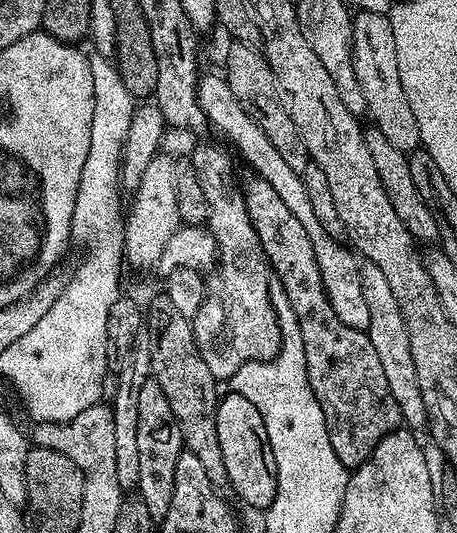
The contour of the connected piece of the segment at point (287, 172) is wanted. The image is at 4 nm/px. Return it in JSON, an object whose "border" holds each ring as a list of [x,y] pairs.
{"border":[[[203,72],[199,76],[198,102],[209,124],[215,125],[228,140],[234,141],[235,147],[238,148],[237,156],[242,156],[254,168],[253,172],[265,179],[268,187],[272,187],[272,191],[280,195],[288,211],[292,211],[292,215],[296,215],[296,219],[303,225],[308,240],[312,242],[312,252],[316,254],[316,267],[320,269],[320,279],[324,283],[328,303],[332,303],[332,311],[336,311],[336,319],[340,319],[340,323],[348,327],[365,331],[368,327],[368,303],[364,300],[364,287],[360,287],[362,265],[349,244],[332,239],[332,235],[328,235],[328,231],[320,227],[320,219],[316,219],[316,211],[312,211],[312,203],[308,200],[308,190],[304,188],[302,174],[288,167],[284,155],[276,151],[272,139],[268,139],[268,135],[258,126],[254,116],[235,95],[232,95],[232,87],[221,72]]]}

